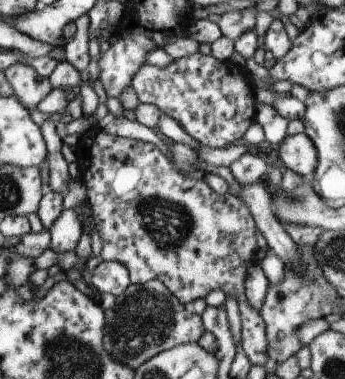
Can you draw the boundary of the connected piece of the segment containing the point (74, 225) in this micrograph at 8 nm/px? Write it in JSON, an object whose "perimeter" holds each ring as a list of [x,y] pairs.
{"perimeter":[[[63,209],[61,216],[55,220],[55,224],[48,231],[50,232],[48,248],[51,248],[55,254],[67,254],[76,249],[81,234],[83,234],[82,222],[75,214],[75,209]]]}

